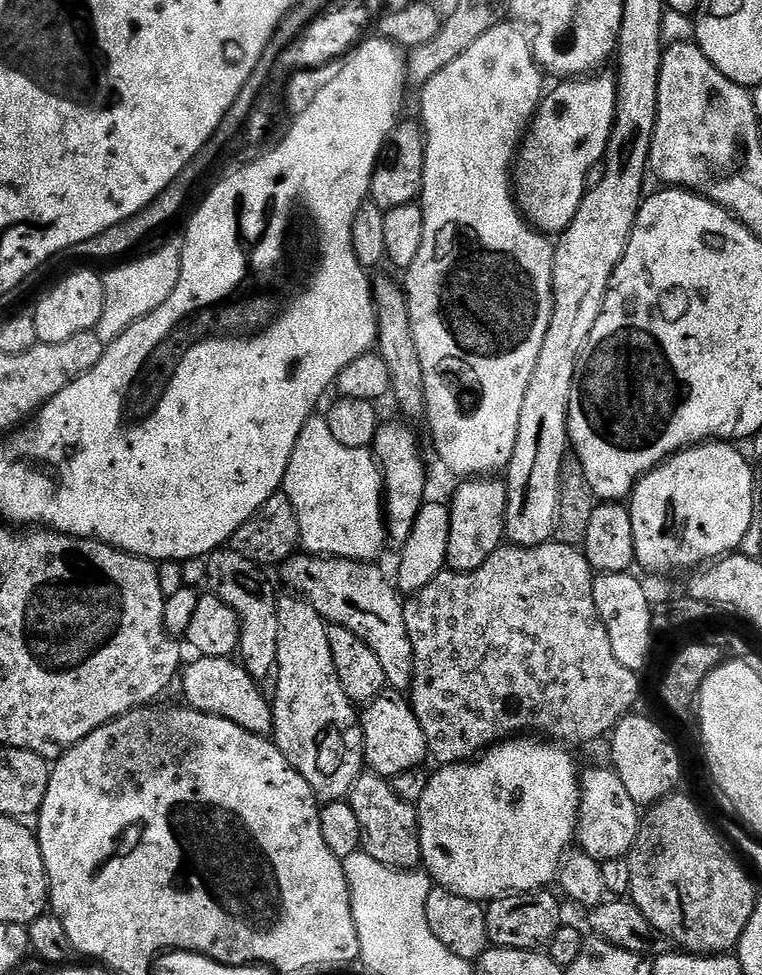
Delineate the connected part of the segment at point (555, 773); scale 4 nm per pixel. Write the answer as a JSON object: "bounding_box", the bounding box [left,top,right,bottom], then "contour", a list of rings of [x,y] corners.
{"bounding_box":[418,738,581,901],"contour":[[[508,738],[503,742],[497,743],[495,746],[489,747],[483,755],[476,758],[481,758],[481,760],[476,760],[473,764],[464,764],[468,762],[452,762],[456,764],[442,769],[441,772],[435,773],[433,771],[428,777],[426,794],[422,794],[418,805],[420,855],[423,867],[434,873],[435,883],[439,887],[447,888],[449,892],[459,896],[467,896],[469,900],[479,901],[481,898],[484,898],[480,896],[499,898],[505,894],[519,894],[521,892],[547,889],[549,887],[548,883],[551,880],[553,883],[557,879],[562,867],[562,861],[565,859],[564,851],[568,848],[568,842],[571,841],[573,843],[577,837],[581,781],[579,771],[578,769],[576,770],[571,756],[564,749],[540,740],[520,741],[516,739],[520,738]]]}

